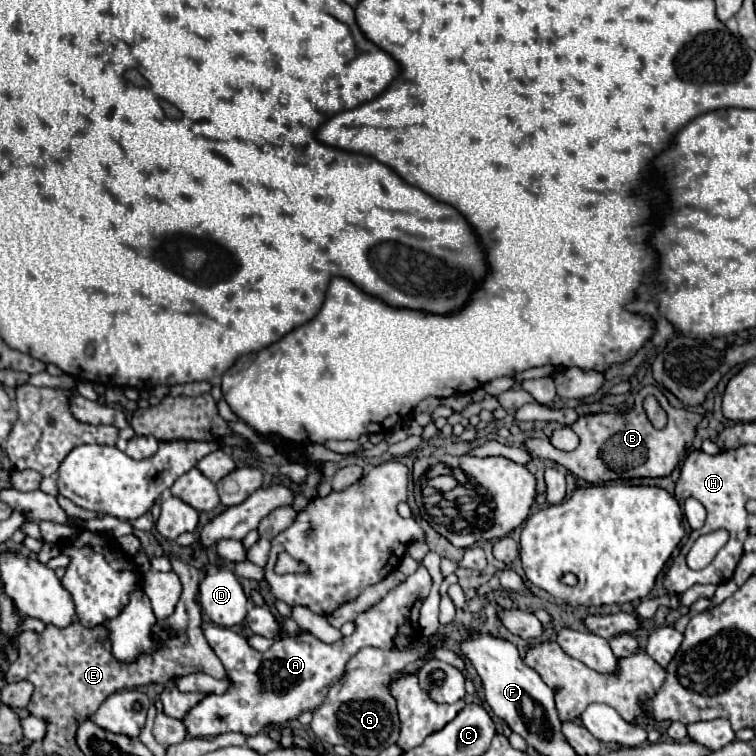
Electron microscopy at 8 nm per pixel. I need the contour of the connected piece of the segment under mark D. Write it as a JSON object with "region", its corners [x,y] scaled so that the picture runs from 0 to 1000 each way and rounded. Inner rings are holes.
{"region":[[[288,751],[272,759],[265,772],[262,796],[288,828],[312,828],[325,817],[328,788],[307,754]]]}

